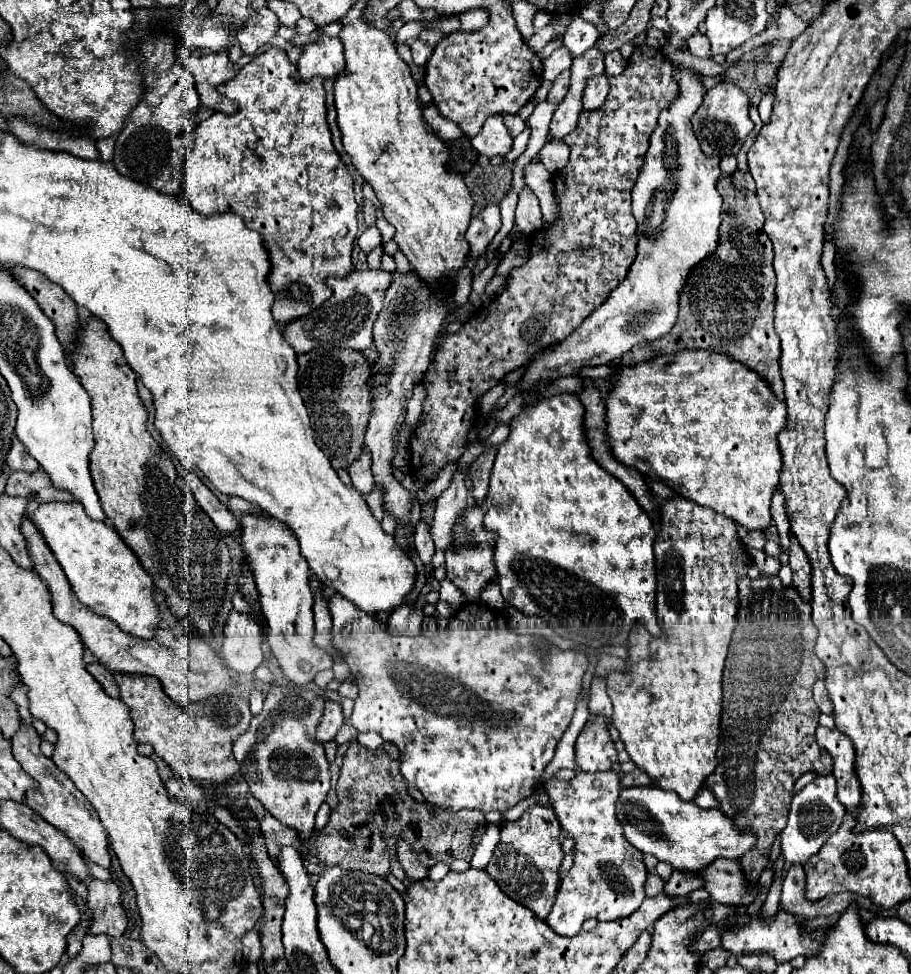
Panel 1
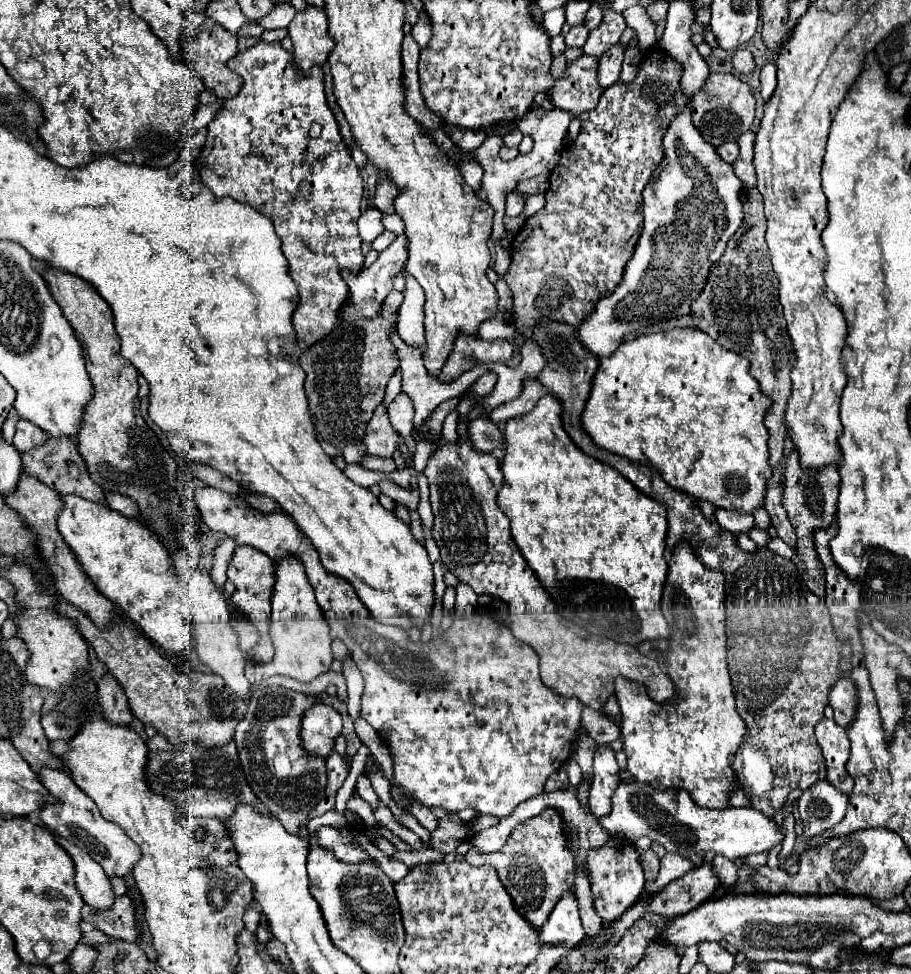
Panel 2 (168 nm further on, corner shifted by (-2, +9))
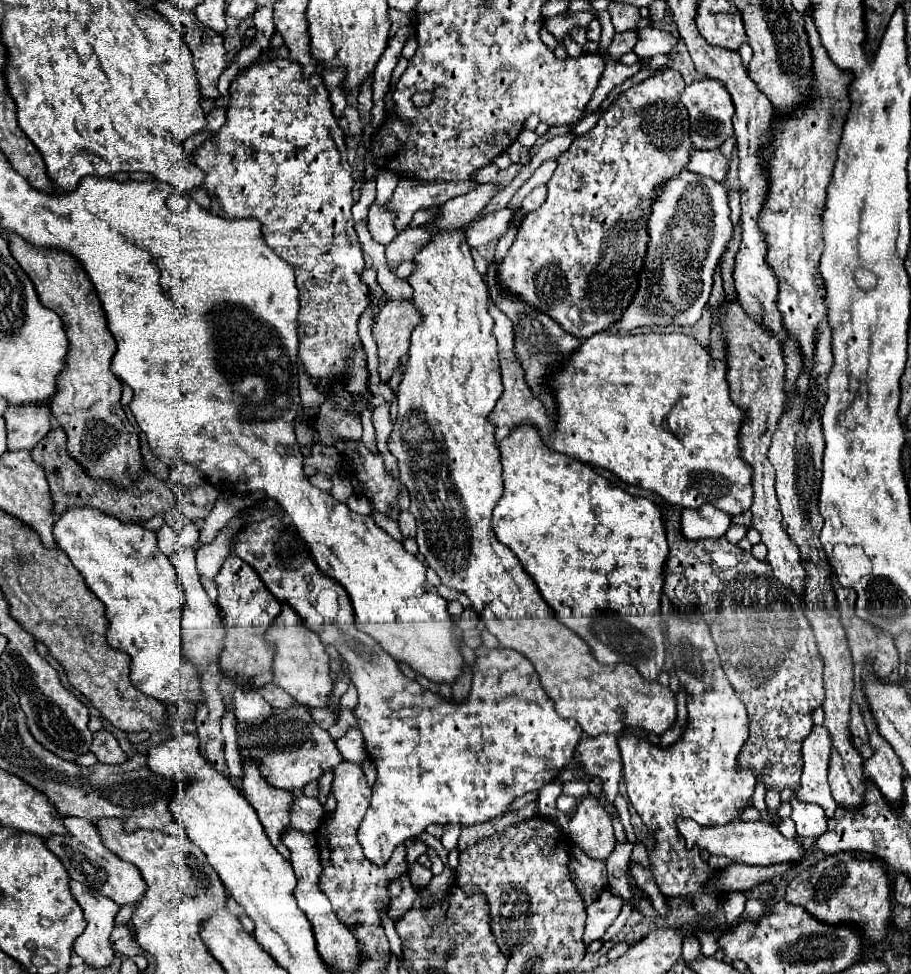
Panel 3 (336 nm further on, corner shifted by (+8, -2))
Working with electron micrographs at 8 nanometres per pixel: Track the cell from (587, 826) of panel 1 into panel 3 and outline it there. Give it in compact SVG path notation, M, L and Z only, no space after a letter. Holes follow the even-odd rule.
M609 889L601 893L601 897L587 907L587 923L585 923L585 943L601 939L607 927L621 913L623 899L613 895Z

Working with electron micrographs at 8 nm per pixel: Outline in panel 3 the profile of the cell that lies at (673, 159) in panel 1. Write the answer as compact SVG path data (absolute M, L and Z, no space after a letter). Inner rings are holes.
M683 169L679 175L663 181L657 187L657 195L651 203L651 215L647 219L647 255L643 267L639 271L639 285L631 305L623 311L621 319L613 325L611 331L631 331L643 325L695 325L709 301L713 289L713 273L719 263L725 245L733 237L733 223L731 223L731 209L727 205L727 189L723 183L715 179L707 179L703 175L691 173Z

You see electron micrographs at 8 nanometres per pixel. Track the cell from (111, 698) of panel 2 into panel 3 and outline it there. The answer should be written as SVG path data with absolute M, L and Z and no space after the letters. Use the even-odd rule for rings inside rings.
M105 729L93 733L91 751L97 755L99 763L123 763L127 759L127 755L121 751L115 735Z

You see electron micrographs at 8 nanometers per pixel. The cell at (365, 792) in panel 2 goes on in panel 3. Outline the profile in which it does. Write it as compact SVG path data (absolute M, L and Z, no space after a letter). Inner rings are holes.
M349 727L349 731L337 741L337 747L339 747L339 753L343 755L343 761L361 765L363 759L367 759L363 735L357 727Z

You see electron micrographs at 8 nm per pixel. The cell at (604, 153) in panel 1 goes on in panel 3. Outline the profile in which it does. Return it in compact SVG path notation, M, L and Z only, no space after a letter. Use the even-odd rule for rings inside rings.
M665 69L661 75L645 79L641 83L629 87L627 91L619 93L619 97L603 113L599 123L587 135L575 137L571 147L557 159L557 169L555 169L553 177L547 183L549 193L547 193L545 203L533 215L527 215L521 221L517 237L515 237L507 257L497 267L497 285L505 293L509 293L511 297L521 299L523 303L533 305L537 311L549 315L553 321L557 321L561 325L563 331L567 331L569 335L577 337L579 341L583 341L583 339L587 339L587 337L611 327L621 317L623 309L629 305L629 299L633 299L633 289L637 287L637 271L641 269L641 263L643 263L643 257L645 257L645 247L647 247L647 241L649 241L647 233L645 233L645 219L649 217L649 203L653 201L653 191L655 191L657 185L663 183L663 179L669 179L669 177L677 175L689 163L689 149L691 149L691 143L689 143L689 117L687 117L687 111L685 111L685 107L683 107L683 103L679 99L683 89L685 89L685 81L679 75L679 71Z

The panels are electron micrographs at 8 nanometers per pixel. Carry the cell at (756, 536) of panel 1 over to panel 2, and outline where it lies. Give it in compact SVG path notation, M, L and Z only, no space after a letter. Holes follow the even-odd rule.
M717 508L713 512L713 516L715 516L715 522L723 530L729 530L733 534L739 534L739 532L745 532L745 530L753 528L753 516L747 516L745 512L731 512L731 510Z

